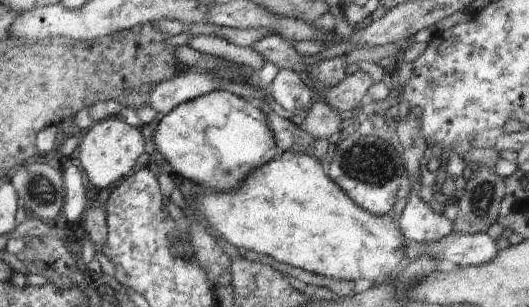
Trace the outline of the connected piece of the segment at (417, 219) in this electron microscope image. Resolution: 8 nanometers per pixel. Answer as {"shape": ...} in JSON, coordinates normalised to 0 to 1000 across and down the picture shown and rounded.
{"shape":[[[777,632],[754,713],[766,779],[820,792],[856,759],[856,720],[830,700],[790,632]]]}

